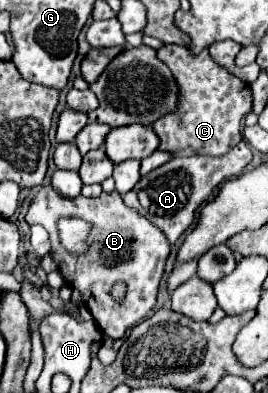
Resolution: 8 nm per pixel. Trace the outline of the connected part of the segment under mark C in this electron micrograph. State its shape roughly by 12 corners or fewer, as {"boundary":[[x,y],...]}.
{"boundary":[[158,50],[178,108],[152,124],[172,156],[224,156],[252,110],[208,50]]}

